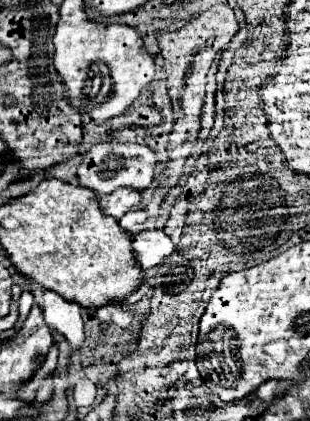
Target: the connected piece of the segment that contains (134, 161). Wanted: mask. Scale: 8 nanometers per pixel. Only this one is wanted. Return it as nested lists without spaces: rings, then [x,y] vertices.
[[[103,142],[95,144],[83,158],[77,178],[79,184],[91,188],[97,194],[111,194],[119,186],[131,186],[145,190],[151,186],[155,176],[155,150],[141,144],[121,144],[121,142]]]

